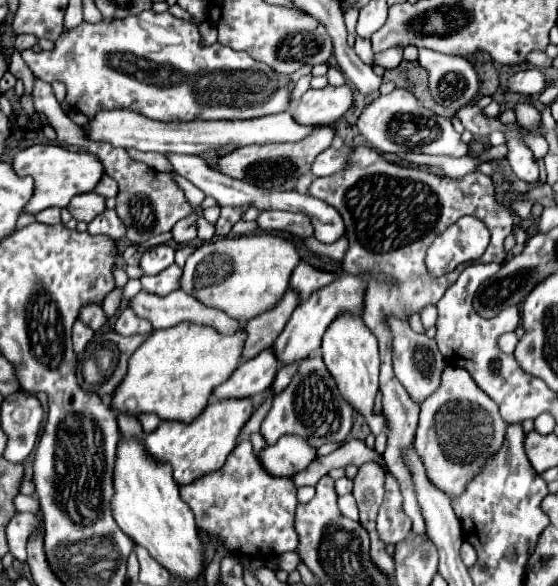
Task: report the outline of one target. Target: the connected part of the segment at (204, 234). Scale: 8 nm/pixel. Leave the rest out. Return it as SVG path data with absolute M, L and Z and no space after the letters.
M197 208L195 212L197 212L197 216L199 216L199 224L197 224L197 226L199 226L199 236L197 236L197 238L203 240L203 242L209 242L209 240L213 238L213 234L215 234L215 226L209 226L209 224L207 224L207 220L203 218L203 214L201 214L199 208Z

